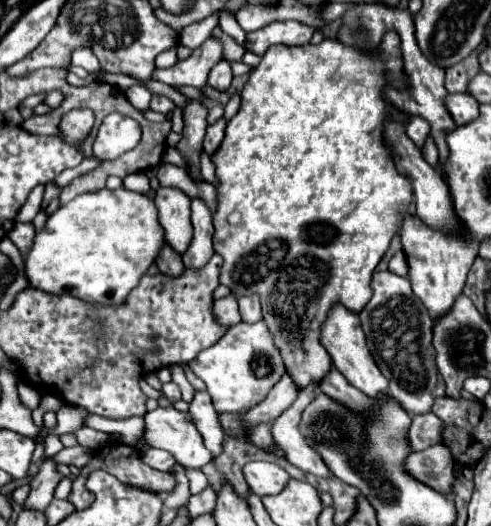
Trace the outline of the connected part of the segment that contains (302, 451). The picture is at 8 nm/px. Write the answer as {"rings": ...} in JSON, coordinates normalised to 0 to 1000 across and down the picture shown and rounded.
{"rings":[[[640,728],[627,732],[623,740],[615,740],[615,747],[599,762],[599,770],[591,770],[591,778],[582,778],[558,800],[554,827],[558,827],[562,846],[570,846],[582,857],[587,880],[615,892],[619,899],[635,899],[644,907],[668,911],[672,895],[664,892],[664,880],[656,876],[656,869],[648,869],[648,861],[640,854],[631,854],[631,846],[623,846],[623,835],[607,819],[607,800],[611,800],[615,778],[640,759],[640,751],[644,751]]]}

